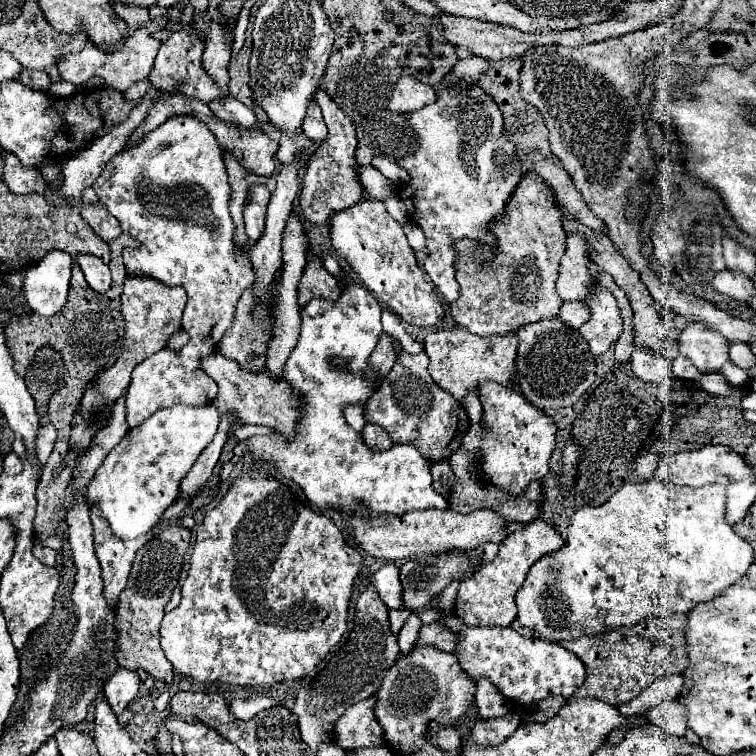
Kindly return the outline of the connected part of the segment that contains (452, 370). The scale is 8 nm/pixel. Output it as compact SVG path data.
M454 326L454 328L444 328L430 332L424 338L424 352L430 358L430 376L432 380L452 394L460 404L464 396L470 392L478 394L478 382L488 382L494 380L502 386L516 388L516 352L518 352L518 336L516 332L508 332L506 336L490 336L490 338L480 338L474 336L472 332Z

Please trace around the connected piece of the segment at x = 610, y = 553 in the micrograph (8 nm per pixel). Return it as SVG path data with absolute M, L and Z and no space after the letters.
M662 480L624 484L602 506L582 506L572 514L564 546L540 558L516 594L518 622L540 632L540 638L560 642L582 634L594 636L610 628L632 626L647 617L688 614L698 602L712 600L744 576L754 562L754 550L724 520L726 491L716 484L698 488Z

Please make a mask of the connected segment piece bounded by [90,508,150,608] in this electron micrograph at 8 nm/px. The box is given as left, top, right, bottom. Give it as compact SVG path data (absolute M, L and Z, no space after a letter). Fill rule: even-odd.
M96 508L90 510L90 516L94 524L94 548L102 566L104 598L108 606L114 608L118 602L118 594L126 588L134 554L148 542L150 536L140 536L134 540L116 540L106 520L98 514Z

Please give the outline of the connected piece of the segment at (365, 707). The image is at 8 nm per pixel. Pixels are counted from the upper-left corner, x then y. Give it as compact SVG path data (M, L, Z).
M376 694L350 706L336 722L334 730L334 742L344 750L358 750L358 748L370 748L370 746L384 746L386 738L382 732L382 726L378 726L374 704Z

